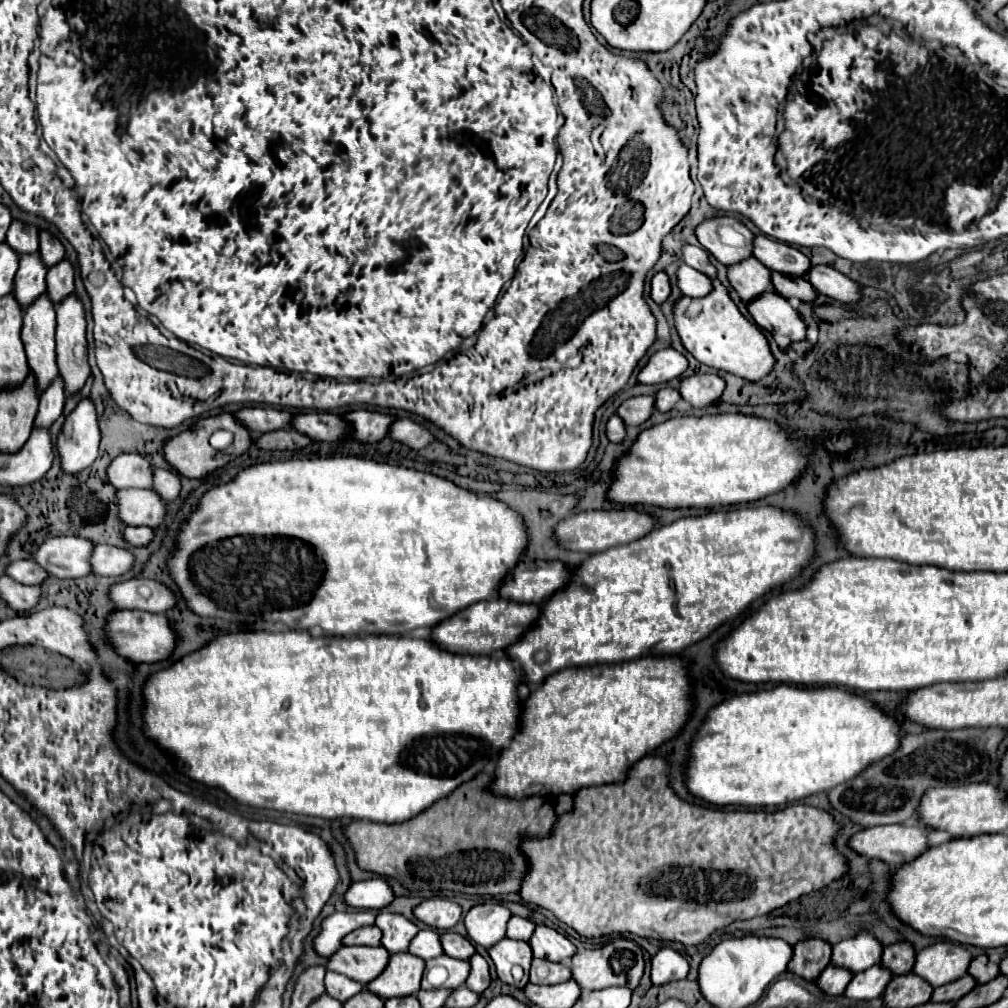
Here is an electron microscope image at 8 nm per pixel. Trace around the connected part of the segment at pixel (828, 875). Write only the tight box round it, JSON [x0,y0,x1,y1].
[518,756,848,946]

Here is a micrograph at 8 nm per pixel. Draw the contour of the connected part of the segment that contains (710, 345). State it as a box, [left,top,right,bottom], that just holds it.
[672,278,774,380]

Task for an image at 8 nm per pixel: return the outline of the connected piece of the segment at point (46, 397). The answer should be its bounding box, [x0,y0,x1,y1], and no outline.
[34,376,64,428]

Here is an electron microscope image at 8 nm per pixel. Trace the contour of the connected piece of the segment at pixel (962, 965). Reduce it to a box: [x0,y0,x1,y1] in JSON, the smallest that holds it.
[912,942,970,988]

